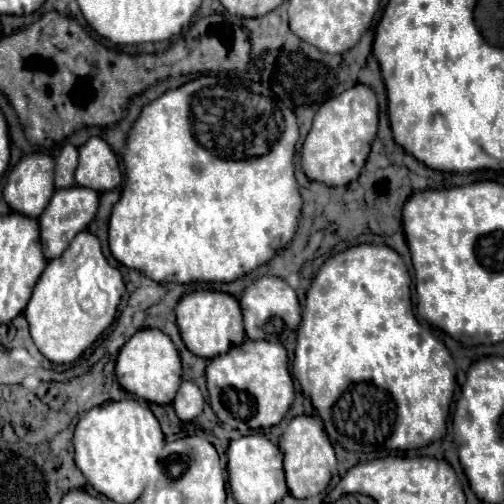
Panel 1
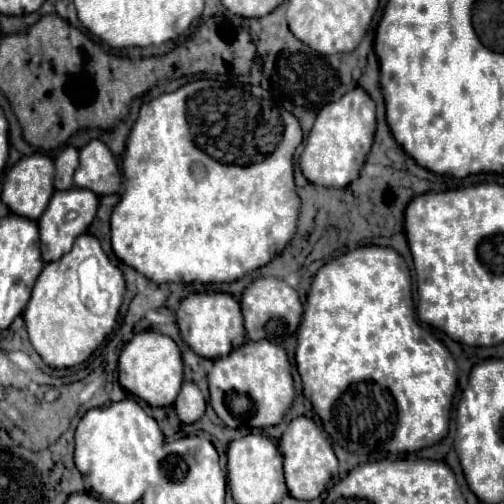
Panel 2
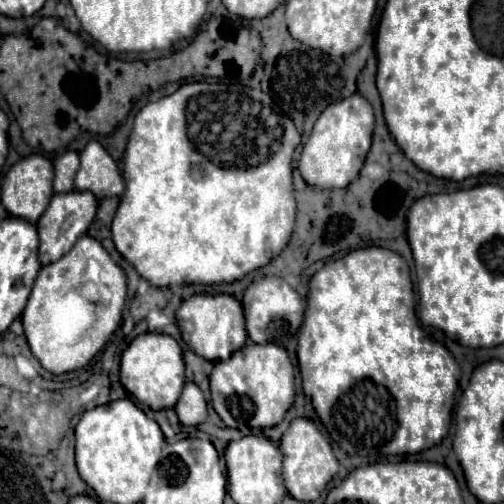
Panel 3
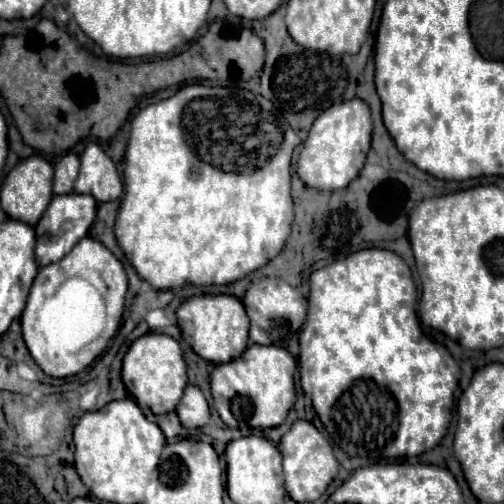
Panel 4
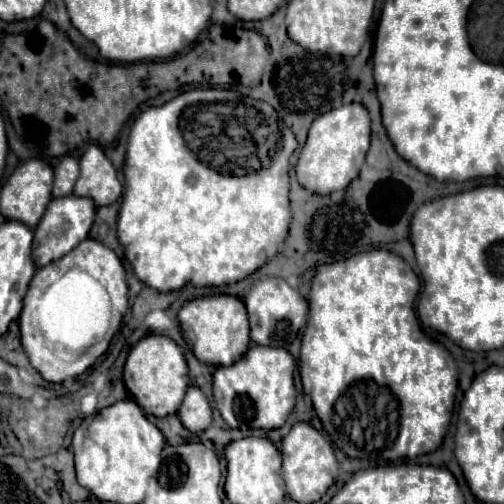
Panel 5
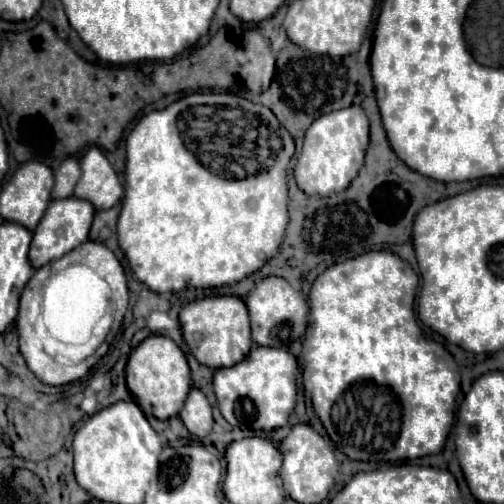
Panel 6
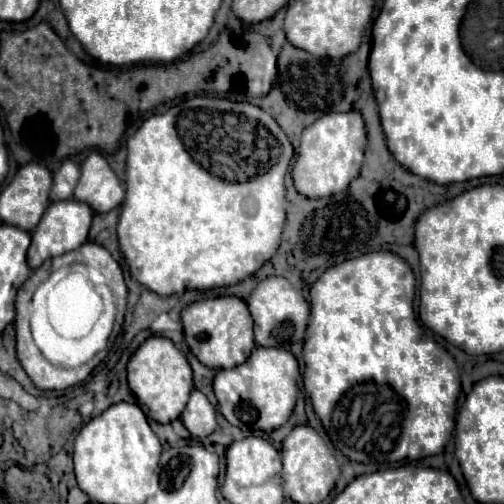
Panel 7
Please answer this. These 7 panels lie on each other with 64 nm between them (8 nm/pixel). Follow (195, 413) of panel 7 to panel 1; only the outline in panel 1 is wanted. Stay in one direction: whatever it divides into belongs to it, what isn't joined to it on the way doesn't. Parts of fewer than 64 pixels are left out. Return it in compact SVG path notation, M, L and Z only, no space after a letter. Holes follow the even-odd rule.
M184 380L180 384L180 390L178 390L178 394L176 394L172 404L174 404L174 410L176 410L178 418L188 422L188 420L196 418L202 412L204 398L202 398L202 392L198 390L198 386L194 382Z

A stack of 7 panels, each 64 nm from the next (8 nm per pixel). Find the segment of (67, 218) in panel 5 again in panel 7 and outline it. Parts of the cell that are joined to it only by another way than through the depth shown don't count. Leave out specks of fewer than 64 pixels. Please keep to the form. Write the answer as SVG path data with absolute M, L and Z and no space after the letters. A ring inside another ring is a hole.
M78 200L52 202L48 206L48 210L44 212L40 224L36 226L34 234L32 234L32 244L30 244L30 250L28 250L28 266L32 270L36 270L44 260L62 256L70 250L76 250L80 244L86 242L90 224L92 224L92 208L88 208L88 204L78 202Z

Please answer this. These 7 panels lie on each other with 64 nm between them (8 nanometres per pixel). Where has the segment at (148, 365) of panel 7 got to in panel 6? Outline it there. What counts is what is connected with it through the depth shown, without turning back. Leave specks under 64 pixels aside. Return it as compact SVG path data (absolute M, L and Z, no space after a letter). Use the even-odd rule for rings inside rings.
M148 336L134 348L126 364L126 384L146 414L158 420L178 416L190 390L190 368L184 352L166 336Z

